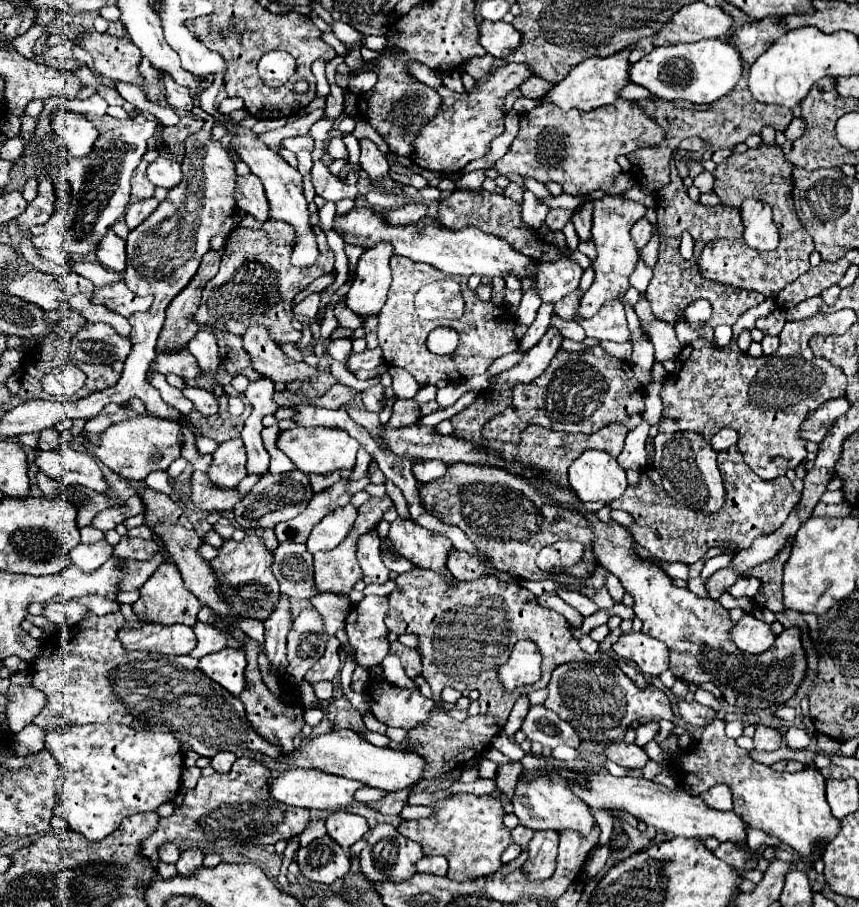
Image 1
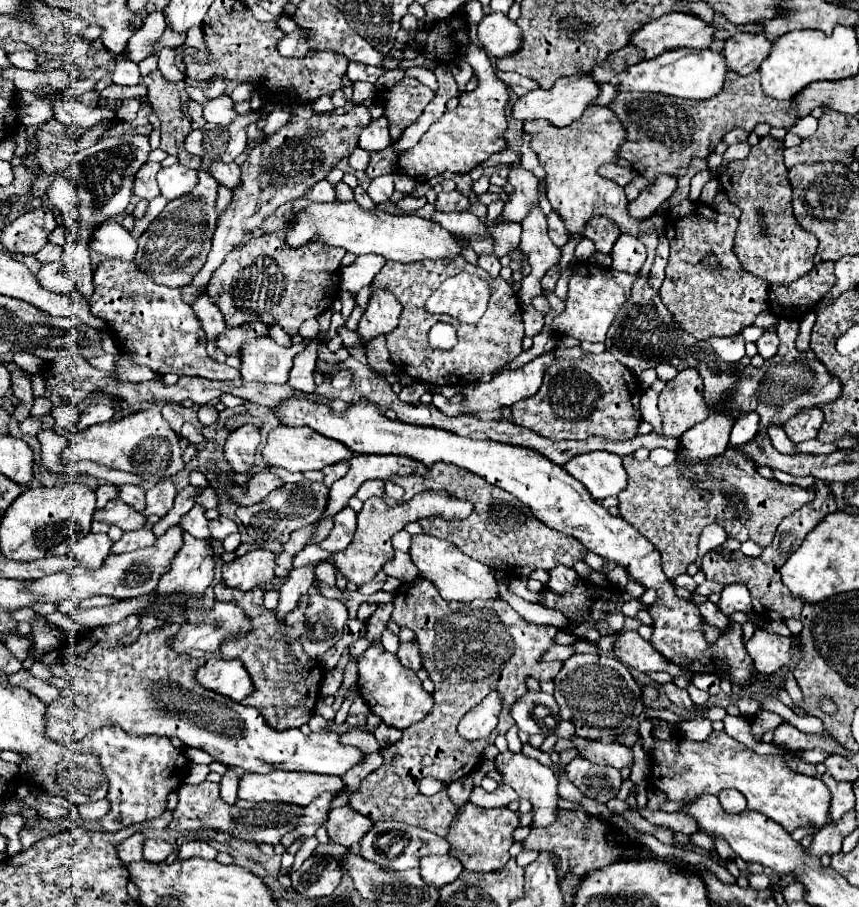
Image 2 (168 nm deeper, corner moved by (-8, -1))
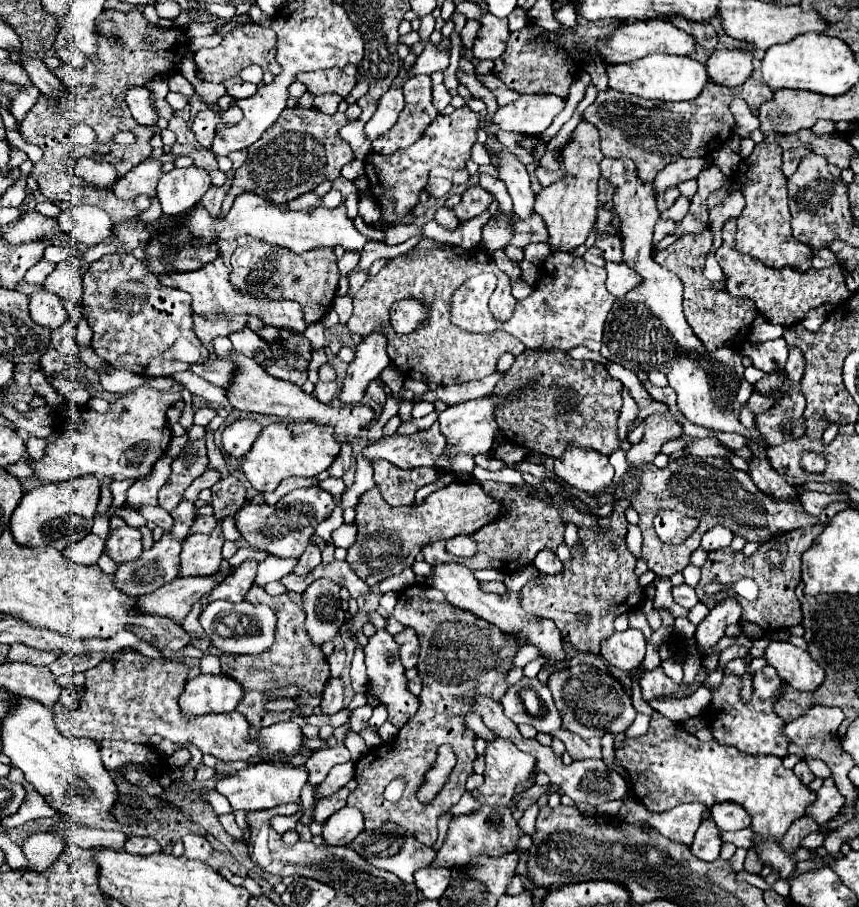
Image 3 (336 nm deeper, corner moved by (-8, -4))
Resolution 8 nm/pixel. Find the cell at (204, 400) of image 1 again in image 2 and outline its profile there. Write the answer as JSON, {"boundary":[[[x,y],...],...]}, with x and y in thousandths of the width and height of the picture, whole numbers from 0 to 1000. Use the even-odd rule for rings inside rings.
{"boundary":[[[234,447],[232,449],[232,464],[236,466],[236,469],[248,469],[250,464],[253,464],[253,451],[250,451],[250,447]]]}

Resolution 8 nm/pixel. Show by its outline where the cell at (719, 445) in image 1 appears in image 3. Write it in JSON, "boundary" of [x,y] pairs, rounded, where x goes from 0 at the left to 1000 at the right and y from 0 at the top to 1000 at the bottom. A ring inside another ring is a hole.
{"boundary":[[[877,432],[877,437],[874,437],[872,443],[870,443],[870,450],[872,450],[877,456],[886,456],[888,452],[895,452],[898,448],[900,448],[900,441],[893,439],[893,437],[888,437],[888,434],[884,434],[884,432]]]}

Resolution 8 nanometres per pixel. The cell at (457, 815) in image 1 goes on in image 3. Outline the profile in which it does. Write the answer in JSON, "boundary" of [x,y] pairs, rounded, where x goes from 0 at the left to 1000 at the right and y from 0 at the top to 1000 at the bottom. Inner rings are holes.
{"boundary":[[[560,889],[558,893],[551,893],[546,897],[527,900],[523,908],[523,917],[518,922],[518,928],[513,937],[509,939],[509,946],[504,955],[520,955],[520,957],[534,957],[544,955],[553,942],[569,942],[572,946],[581,946],[586,942],[593,942],[600,937],[602,926],[609,922],[607,913],[595,900],[593,891],[572,891],[572,889]]]}

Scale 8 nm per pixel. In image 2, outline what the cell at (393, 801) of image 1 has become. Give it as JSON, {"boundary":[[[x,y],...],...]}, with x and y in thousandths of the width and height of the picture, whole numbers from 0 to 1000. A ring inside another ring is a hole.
{"boundary":[[[488,636],[469,643],[460,654],[458,665],[458,682],[462,689],[476,691],[485,702],[492,735],[497,738],[499,749],[506,753],[506,777],[492,795],[474,802],[462,819],[453,821],[453,826],[444,826],[446,843],[420,861],[418,870],[406,877],[404,885],[432,905],[469,905],[518,923],[520,912],[532,896],[532,890],[520,877],[520,868],[527,861],[548,854],[562,837],[562,826],[572,821],[579,810],[590,808],[600,799],[593,782],[595,775],[600,775],[609,762],[614,762],[614,744],[620,744],[625,751],[641,751],[648,744],[655,731],[630,731],[627,724],[637,713],[644,711],[644,702],[651,693],[614,687],[586,660],[555,660],[546,665],[518,663],[502,641]],[[572,762],[579,762],[586,768],[576,806],[567,815],[539,815],[532,808],[532,797]],[[495,832],[504,837],[504,846],[499,848],[490,846],[490,837]],[[497,854],[504,854],[516,863],[516,872],[506,874],[504,879],[488,874],[488,861]]]}

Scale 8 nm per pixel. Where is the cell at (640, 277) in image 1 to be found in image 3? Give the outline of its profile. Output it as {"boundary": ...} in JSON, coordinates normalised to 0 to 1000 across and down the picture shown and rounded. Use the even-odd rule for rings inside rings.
{"boundary":[[[676,132],[667,143],[662,159],[653,165],[653,181],[658,183],[655,198],[648,198],[641,205],[630,207],[630,212],[623,218],[623,234],[632,238],[639,254],[641,269],[646,269],[658,278],[679,269],[695,245],[695,232],[697,232],[695,198],[700,194],[697,179],[702,176],[697,157],[700,157],[697,143],[693,143],[688,135]]]}

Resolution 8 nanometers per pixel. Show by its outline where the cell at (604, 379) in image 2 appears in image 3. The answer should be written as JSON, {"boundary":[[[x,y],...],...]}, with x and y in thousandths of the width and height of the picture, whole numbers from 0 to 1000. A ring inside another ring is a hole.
{"boundary":[[[611,386],[602,393],[602,399],[590,408],[588,417],[579,421],[576,432],[593,434],[616,417],[625,417],[625,428],[614,437],[597,439],[576,454],[588,485],[641,505],[651,505],[658,492],[688,494],[707,503],[723,492],[718,463],[725,448],[725,423],[711,417],[702,401],[667,397],[653,386]]]}

